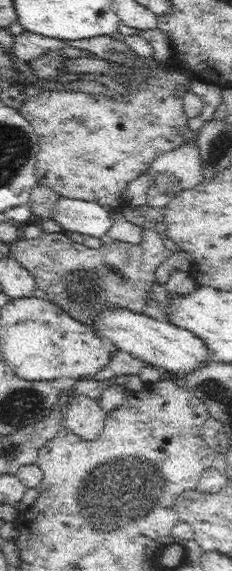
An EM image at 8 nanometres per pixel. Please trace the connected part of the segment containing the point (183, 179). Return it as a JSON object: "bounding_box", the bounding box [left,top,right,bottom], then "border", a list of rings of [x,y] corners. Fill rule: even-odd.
{"bounding_box":[146,143,205,191],"border":[[[183,143],[175,150],[166,152],[152,161],[146,174],[154,180],[159,173],[170,174],[176,178],[175,190],[182,191],[198,186],[205,176],[198,144]]]}

